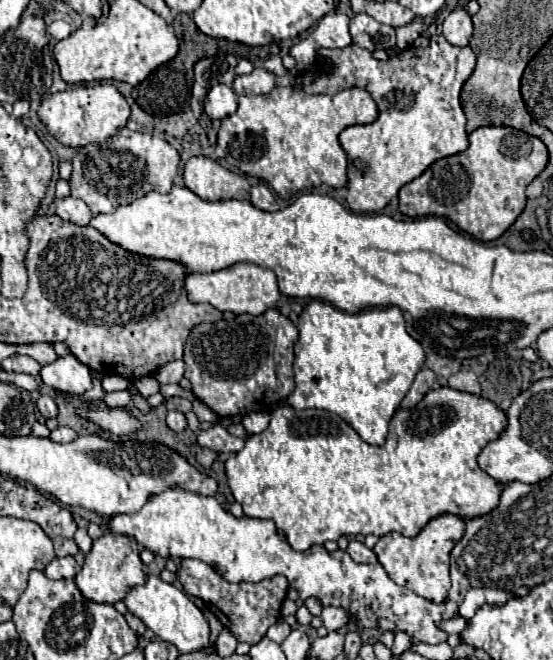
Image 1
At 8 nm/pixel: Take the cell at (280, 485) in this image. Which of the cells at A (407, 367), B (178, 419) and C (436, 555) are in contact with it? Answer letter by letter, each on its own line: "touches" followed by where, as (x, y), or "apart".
A: touches (349, 423)
B: apart
C: touches (423, 526)

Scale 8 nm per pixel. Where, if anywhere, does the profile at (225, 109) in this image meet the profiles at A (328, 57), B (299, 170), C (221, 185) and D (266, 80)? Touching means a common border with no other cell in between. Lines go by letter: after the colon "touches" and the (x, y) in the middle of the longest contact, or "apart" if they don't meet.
A: apart
B: touches (234, 111)
C: apart
D: touches (234, 91)

